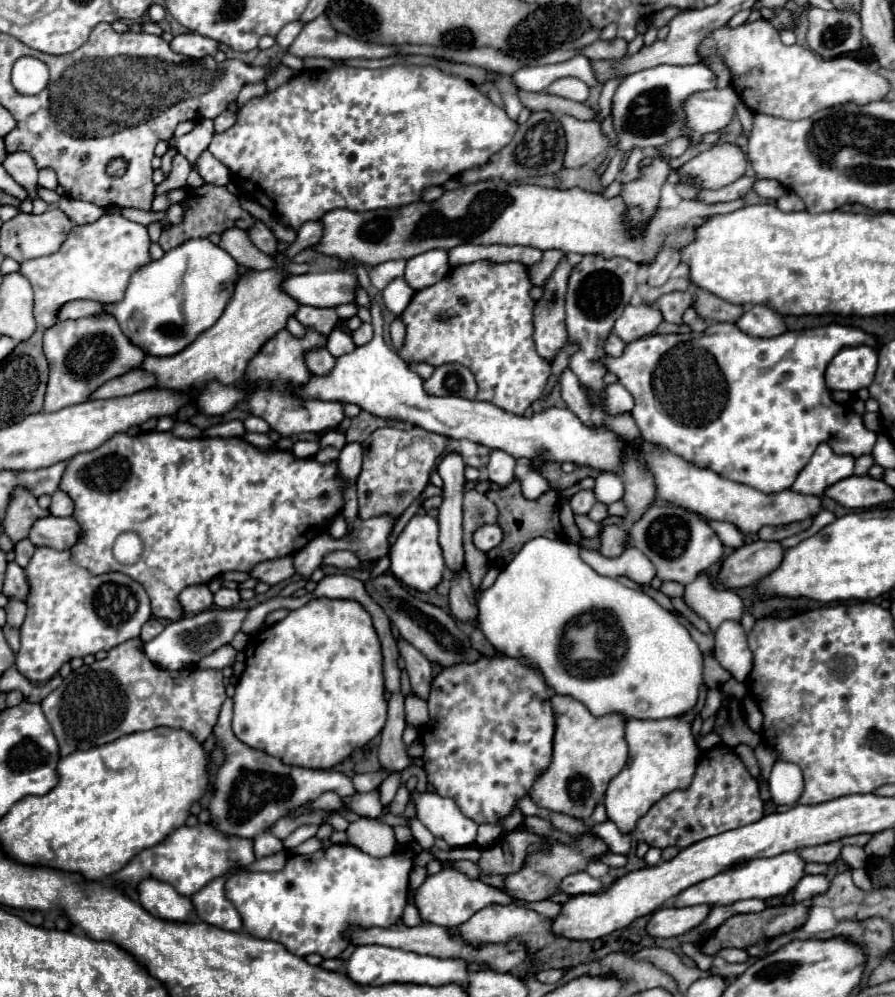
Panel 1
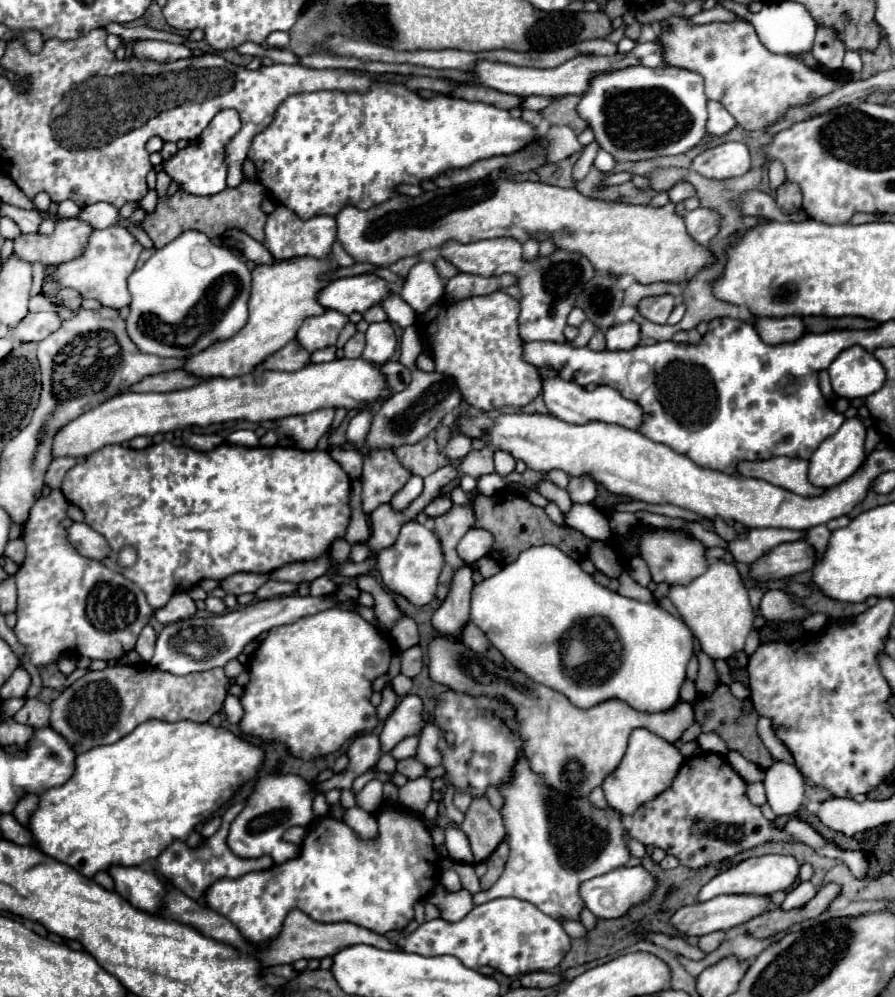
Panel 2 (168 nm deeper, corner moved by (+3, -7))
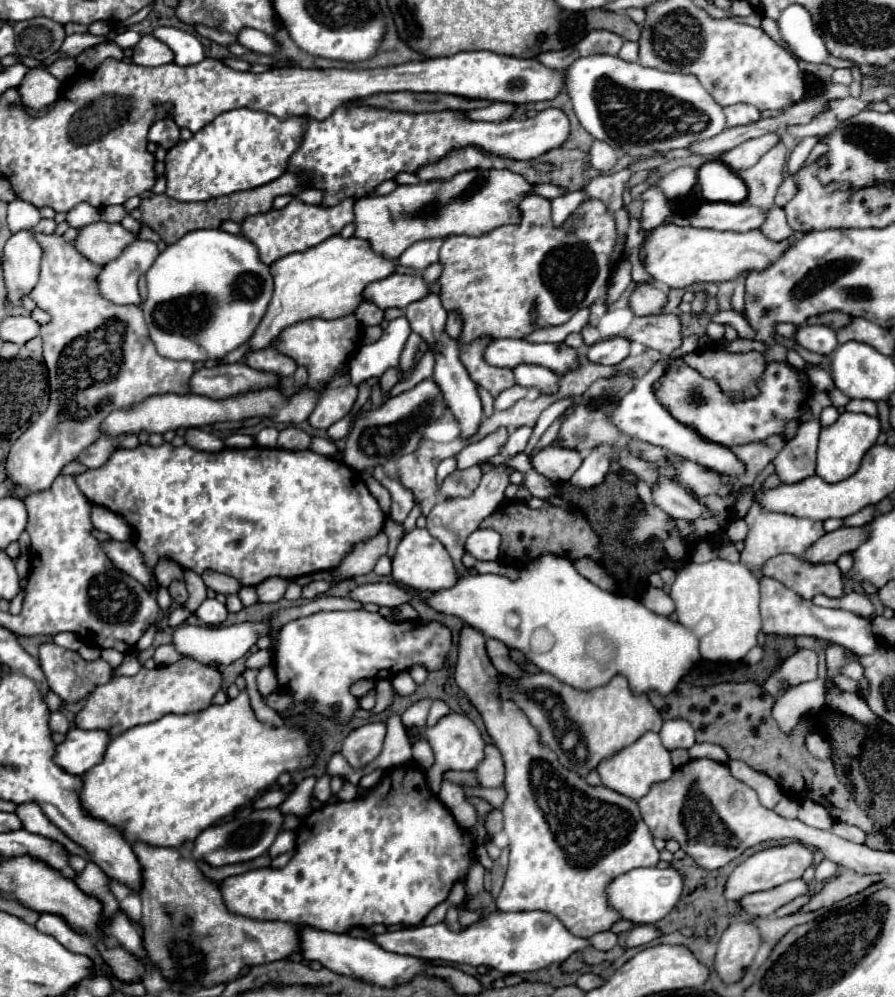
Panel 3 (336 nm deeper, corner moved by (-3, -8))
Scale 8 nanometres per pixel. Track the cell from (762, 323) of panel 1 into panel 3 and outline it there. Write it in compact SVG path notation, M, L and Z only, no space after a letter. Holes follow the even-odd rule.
M802 325L796 331L794 341L814 353L822 353L822 355L830 355L838 341L836 341L836 333L830 327L824 325Z

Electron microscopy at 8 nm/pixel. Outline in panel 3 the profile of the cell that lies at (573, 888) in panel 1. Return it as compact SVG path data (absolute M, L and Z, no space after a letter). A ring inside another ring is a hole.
M640 867L640 869L632 869L630 873L618 875L606 887L606 901L610 909L622 913L622 919L630 921L632 925L642 925L642 923L656 923L664 915L668 915L670 909L680 899L680 893L682 893L682 877L676 869Z

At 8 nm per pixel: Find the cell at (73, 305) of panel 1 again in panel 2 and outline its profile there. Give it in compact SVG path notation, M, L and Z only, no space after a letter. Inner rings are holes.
M38 312L38 314L28 314L24 320L20 320L12 328L12 340L14 342L40 342L44 340L50 332L60 328L62 320L58 318L56 312Z

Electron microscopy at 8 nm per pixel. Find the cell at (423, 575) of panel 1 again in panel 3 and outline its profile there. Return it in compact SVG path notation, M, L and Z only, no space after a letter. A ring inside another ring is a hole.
M414 527L410 533L406 533L396 549L396 555L392 559L392 579L408 589L426 591L426 593L438 593L442 589L450 589L458 581L452 559L446 553L444 545L440 541L434 541L434 537L430 537L428 529L418 529L418 527Z

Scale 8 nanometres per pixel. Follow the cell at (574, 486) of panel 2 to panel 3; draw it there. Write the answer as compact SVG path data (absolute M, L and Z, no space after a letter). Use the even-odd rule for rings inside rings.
M602 445L598 449L592 449L582 465L576 469L576 473L570 477L570 483L574 487L580 487L580 489L594 489L598 487L606 473L610 471L610 463L608 463L608 457L610 457L610 447L608 445Z

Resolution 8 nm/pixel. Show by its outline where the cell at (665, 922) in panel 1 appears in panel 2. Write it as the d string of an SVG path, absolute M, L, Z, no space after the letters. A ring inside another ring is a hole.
M728 894L728 896L716 896L708 902L698 902L692 906L680 908L672 916L672 926L676 926L686 936L704 936L716 930L728 930L738 924L744 924L752 920L754 916L760 916L764 912L772 910L770 896L756 896L756 894Z

